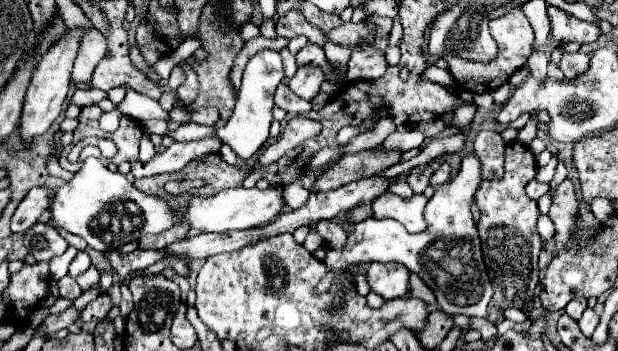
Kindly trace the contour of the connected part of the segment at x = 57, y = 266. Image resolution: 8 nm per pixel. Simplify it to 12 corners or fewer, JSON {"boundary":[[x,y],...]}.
{"boundary":[[69,246],[65,254],[49,260],[55,280],[67,274],[77,250]]}

